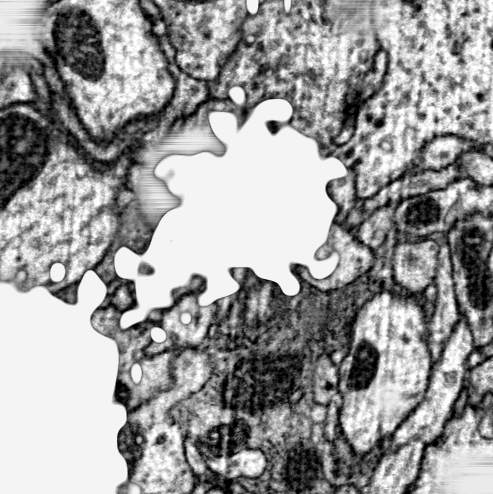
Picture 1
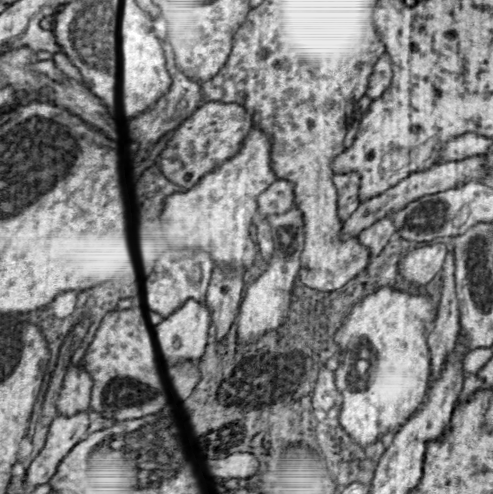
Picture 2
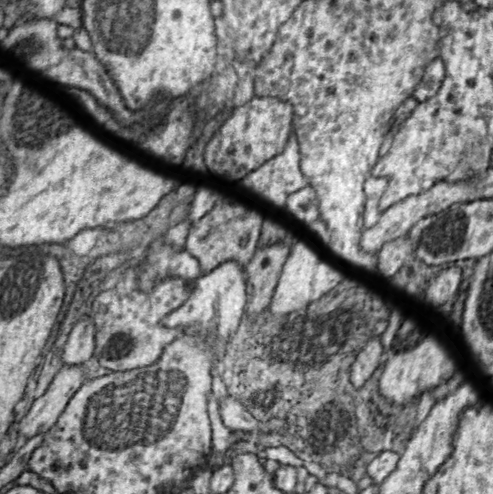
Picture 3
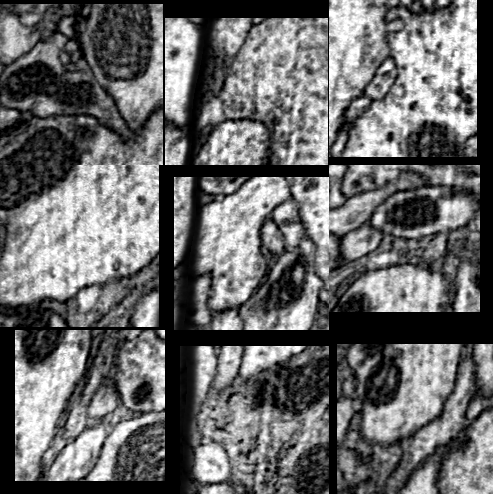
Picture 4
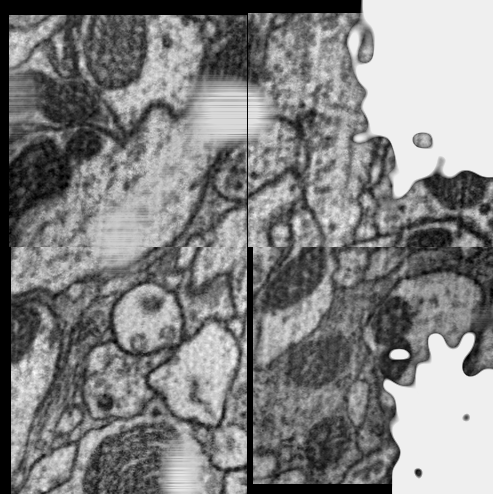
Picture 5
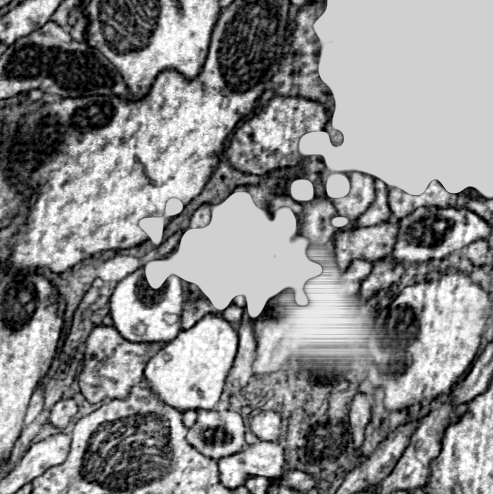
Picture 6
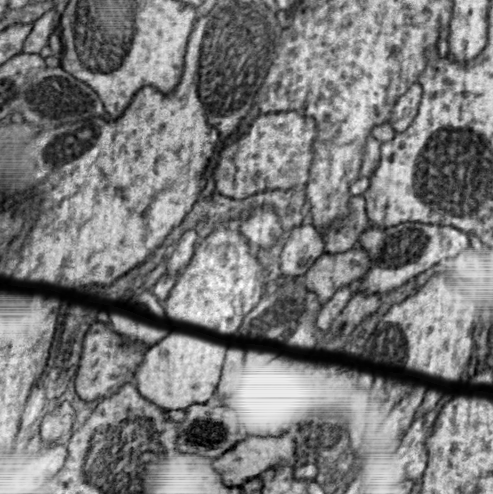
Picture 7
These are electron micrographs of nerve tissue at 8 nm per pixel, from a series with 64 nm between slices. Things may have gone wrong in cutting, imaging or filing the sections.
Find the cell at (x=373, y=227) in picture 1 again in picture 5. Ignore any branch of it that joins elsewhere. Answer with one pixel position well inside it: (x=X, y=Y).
(x=384, y=261)

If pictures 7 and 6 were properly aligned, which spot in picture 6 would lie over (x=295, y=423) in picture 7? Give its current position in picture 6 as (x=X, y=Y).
(x=298, y=432)

